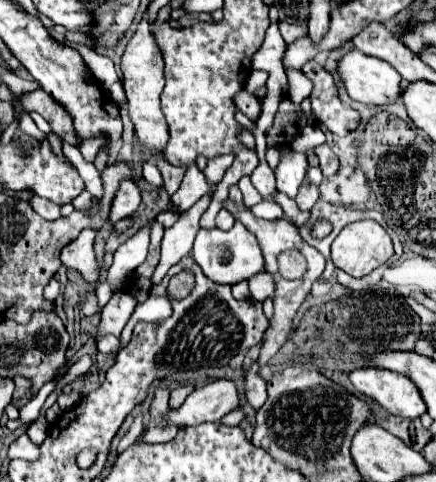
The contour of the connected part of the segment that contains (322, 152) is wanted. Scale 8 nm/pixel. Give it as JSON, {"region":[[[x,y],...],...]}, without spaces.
{"region":[[[327,144],[317,146],[317,156],[321,160],[321,172],[323,172],[325,178],[333,176],[339,170],[339,158],[331,152],[331,148]]]}

